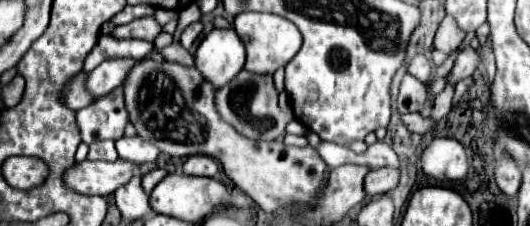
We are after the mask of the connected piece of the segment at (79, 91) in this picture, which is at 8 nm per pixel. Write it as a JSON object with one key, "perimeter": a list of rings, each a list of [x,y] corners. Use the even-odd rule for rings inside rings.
{"perimeter":[[[80,72],[80,74],[68,84],[70,88],[66,88],[64,102],[66,102],[66,106],[72,108],[72,110],[80,110],[80,108],[90,105],[94,100],[90,92],[86,92],[86,76],[88,76],[86,72]]]}

